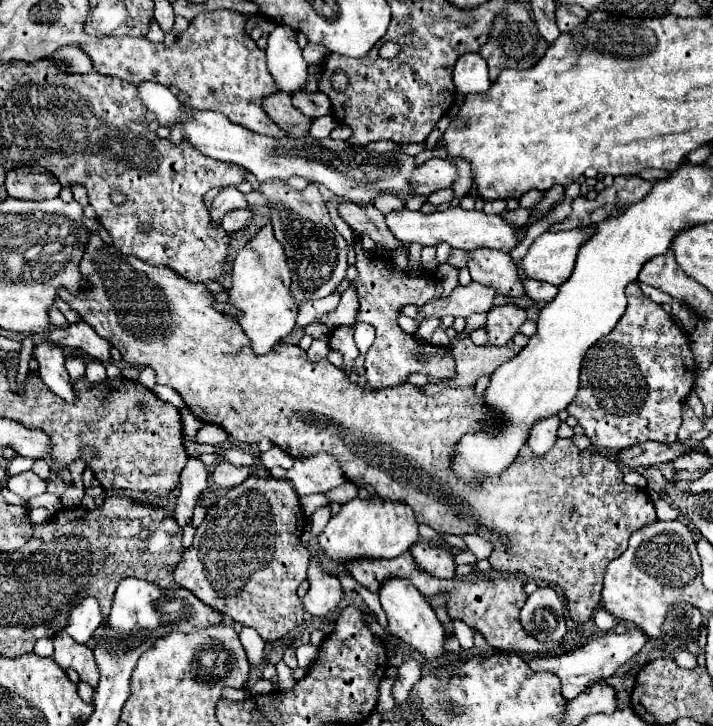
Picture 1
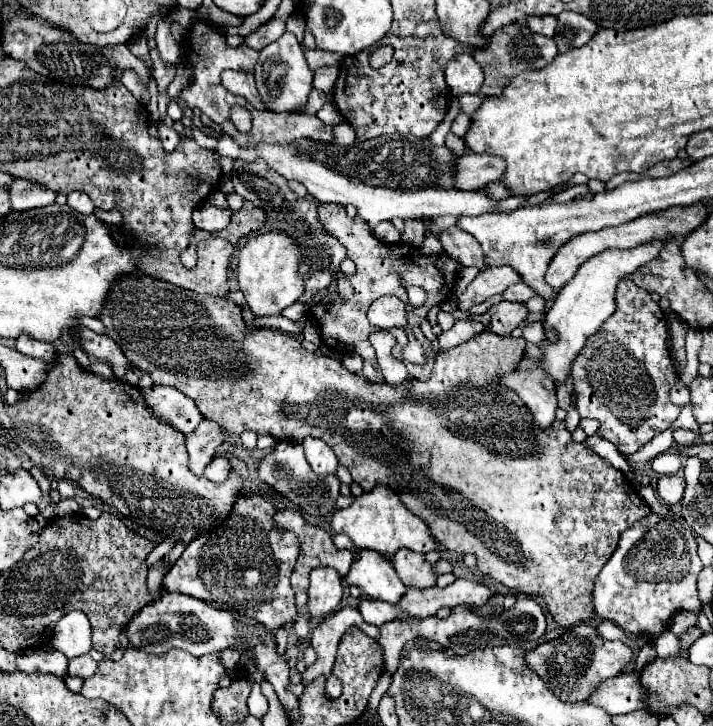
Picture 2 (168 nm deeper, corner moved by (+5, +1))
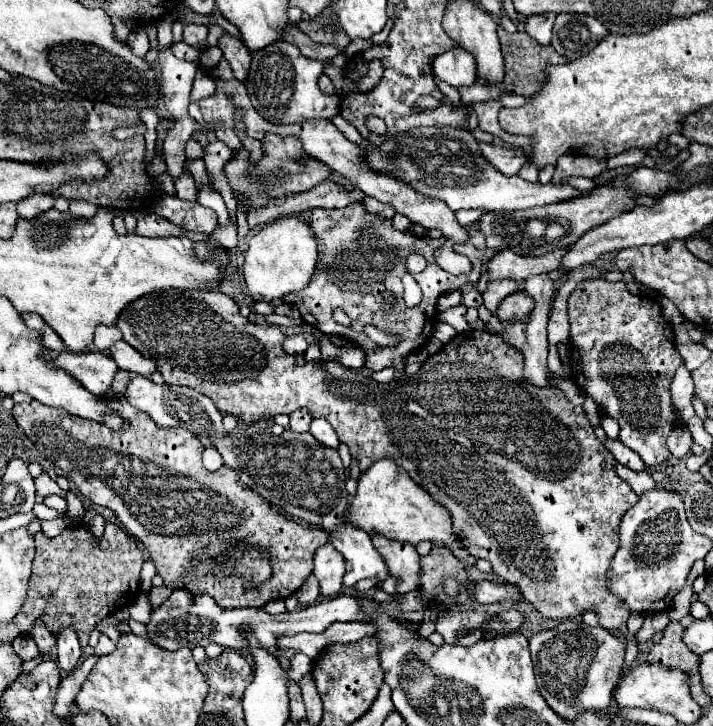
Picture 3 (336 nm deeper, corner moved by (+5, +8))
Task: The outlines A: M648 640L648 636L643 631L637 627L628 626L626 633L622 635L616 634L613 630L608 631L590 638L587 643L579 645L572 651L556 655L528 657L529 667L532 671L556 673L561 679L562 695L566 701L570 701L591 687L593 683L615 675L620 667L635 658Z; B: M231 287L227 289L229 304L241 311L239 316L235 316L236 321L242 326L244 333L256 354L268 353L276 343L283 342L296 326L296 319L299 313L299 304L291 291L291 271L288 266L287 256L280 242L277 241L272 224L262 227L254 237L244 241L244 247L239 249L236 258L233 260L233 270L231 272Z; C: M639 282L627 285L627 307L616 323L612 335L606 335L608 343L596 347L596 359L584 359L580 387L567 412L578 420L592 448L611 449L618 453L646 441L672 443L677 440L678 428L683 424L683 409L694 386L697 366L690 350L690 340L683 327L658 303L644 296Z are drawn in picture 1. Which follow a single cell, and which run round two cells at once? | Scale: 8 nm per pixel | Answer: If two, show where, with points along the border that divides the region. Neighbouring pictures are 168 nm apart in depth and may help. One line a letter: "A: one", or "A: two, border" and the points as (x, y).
A: one
B: one
C: one

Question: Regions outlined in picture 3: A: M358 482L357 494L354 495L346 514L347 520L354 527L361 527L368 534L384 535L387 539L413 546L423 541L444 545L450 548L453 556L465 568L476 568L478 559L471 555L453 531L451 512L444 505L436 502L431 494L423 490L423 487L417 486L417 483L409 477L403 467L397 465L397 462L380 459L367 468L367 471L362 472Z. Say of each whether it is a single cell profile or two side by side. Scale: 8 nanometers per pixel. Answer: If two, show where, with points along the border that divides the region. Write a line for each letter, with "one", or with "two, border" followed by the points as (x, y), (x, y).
A: one

